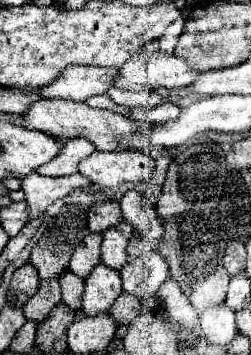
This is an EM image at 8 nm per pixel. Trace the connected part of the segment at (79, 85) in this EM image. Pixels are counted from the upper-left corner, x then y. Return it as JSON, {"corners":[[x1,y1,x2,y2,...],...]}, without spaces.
{"corners":[[71,66,65,68,63,74,55,80,55,84,49,84,47,88,39,88,41,96,45,98,61,98,61,100,75,100,83,102,89,96,107,94,111,86,115,86,115,80,119,78,119,68,99,68,99,66]]}

